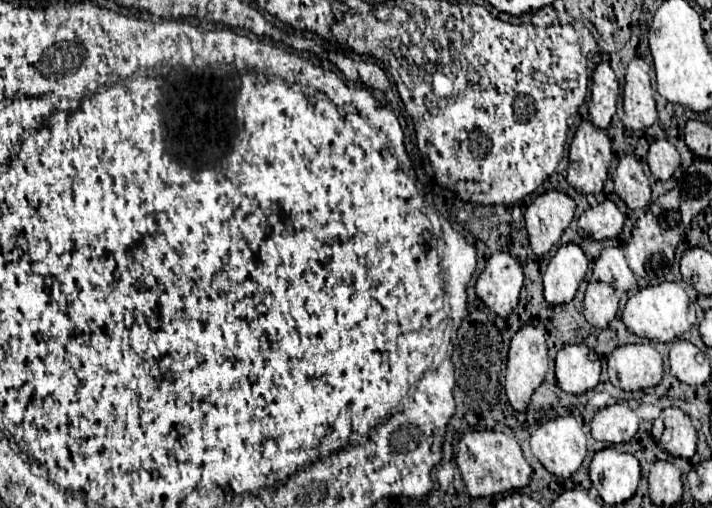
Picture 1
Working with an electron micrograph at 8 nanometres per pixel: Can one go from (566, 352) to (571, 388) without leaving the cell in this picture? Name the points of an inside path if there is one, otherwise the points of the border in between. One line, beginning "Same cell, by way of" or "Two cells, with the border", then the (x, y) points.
Same cell, by way of (565, 370)

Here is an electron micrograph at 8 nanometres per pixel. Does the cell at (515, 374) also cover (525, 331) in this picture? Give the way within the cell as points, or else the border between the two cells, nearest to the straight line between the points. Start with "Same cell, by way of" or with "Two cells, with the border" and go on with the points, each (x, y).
Same cell, by way of (525, 355)

